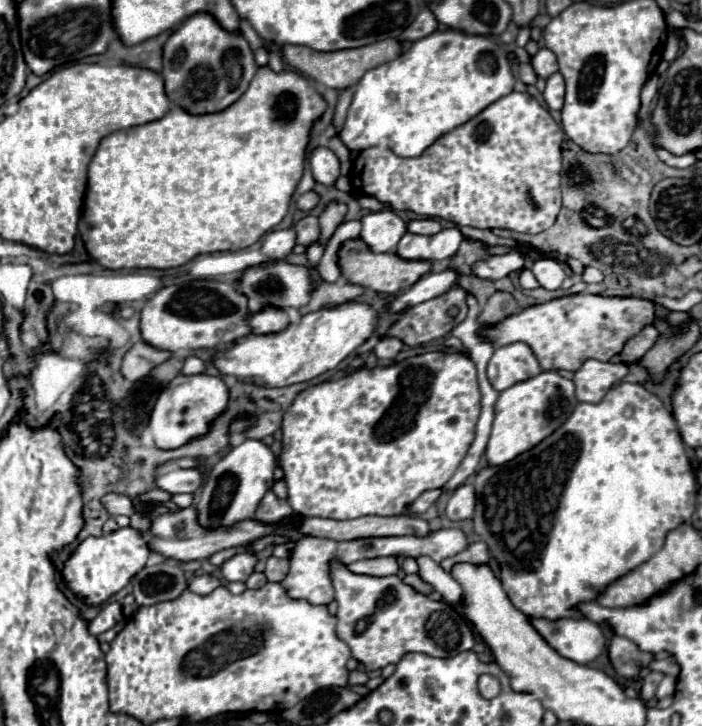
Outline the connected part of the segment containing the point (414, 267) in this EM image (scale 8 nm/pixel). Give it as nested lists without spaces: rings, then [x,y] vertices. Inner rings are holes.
[[[350,239],[342,243],[342,247],[338,249],[338,265],[342,269],[342,277],[348,283],[392,295],[412,287],[424,273],[430,271],[428,261],[406,261],[400,259],[396,253],[372,253],[362,239]]]

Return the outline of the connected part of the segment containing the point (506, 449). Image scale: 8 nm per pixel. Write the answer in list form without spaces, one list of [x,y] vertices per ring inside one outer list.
[[[542,371],[540,375],[502,391],[494,405],[494,423],[486,445],[488,465],[504,465],[516,455],[536,447],[536,443],[552,435],[552,431],[572,415],[576,403],[574,383],[560,377],[556,371]]]

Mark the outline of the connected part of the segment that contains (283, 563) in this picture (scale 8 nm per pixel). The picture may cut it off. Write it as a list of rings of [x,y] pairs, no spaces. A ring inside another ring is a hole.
[[[272,555],[272,557],[266,561],[264,575],[268,577],[268,581],[282,581],[282,579],[286,577],[286,573],[288,573],[288,567],[290,567],[288,559],[278,559],[278,557]]]

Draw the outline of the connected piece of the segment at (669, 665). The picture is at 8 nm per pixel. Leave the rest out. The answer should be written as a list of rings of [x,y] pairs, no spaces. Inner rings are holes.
[[[668,657],[668,659],[656,659],[656,661],[652,661],[646,669],[642,669],[640,671],[640,675],[644,677],[650,669],[656,669],[656,671],[662,671],[664,675],[672,675],[672,677],[678,677],[678,673],[680,673],[680,665],[672,659],[672,657]]]

